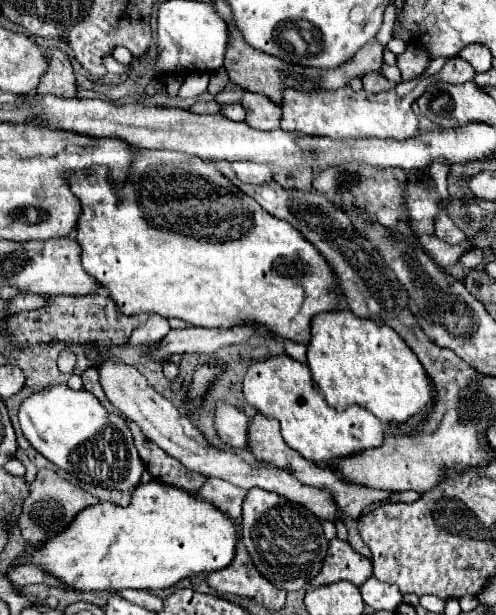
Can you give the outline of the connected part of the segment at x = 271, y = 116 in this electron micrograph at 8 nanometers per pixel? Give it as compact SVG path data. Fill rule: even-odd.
M244 91L242 105L246 109L246 123L260 131L272 131L279 128L281 108L272 103L266 95Z

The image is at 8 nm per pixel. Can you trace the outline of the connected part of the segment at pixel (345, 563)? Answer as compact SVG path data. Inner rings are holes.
M334 539L328 549L328 557L320 569L320 575L312 579L314 587L324 587L338 581L350 581L354 585L362 585L372 577L372 563L364 555L356 553L348 543Z

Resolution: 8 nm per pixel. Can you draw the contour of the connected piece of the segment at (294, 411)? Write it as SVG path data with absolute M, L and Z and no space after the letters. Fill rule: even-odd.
M288 355L250 365L244 377L244 397L262 415L278 419L286 445L312 463L320 461L332 467L332 461L380 447L384 441L386 425L380 419L356 405L348 407L348 411L332 409L324 395L314 389L308 365L294 361Z

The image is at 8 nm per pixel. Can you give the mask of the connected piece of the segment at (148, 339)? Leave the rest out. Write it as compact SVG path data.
M152 313L152 315L148 317L148 321L146 321L144 325L140 325L140 327L132 333L132 337L129 338L125 346L138 348L149 347L161 341L162 337L164 337L168 331L170 331L168 319L162 317L162 315Z

